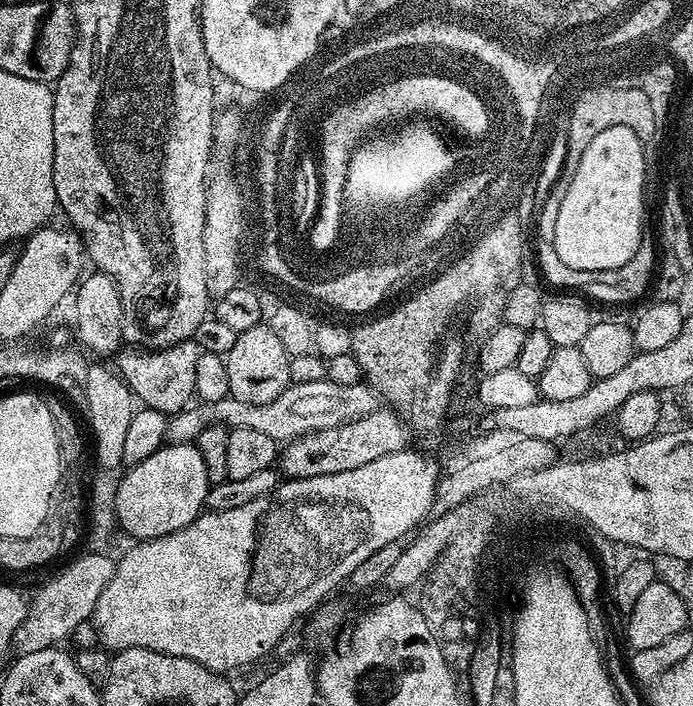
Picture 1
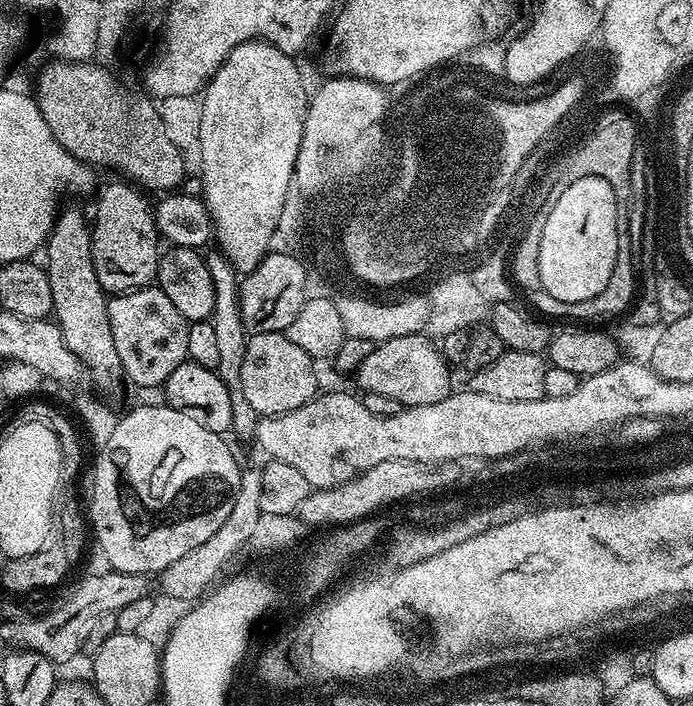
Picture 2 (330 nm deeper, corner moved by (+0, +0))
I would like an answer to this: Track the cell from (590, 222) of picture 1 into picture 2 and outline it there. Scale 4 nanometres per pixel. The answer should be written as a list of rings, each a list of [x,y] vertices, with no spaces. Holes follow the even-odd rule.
[[[588,176],[567,186],[555,202],[542,229],[538,250],[540,288],[544,293],[561,302],[578,303],[594,298],[602,286],[606,286],[610,270],[614,270],[614,262],[618,258],[618,238],[622,235],[618,227],[618,192],[615,190],[614,184],[600,177]]]

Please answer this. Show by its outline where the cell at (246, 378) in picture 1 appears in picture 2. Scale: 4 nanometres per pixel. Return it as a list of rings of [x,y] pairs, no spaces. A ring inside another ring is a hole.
[[[253,332],[248,337],[246,356],[242,358],[240,384],[242,394],[260,418],[281,416],[290,410],[298,410],[317,395],[316,368],[312,356],[294,346],[283,332]]]

